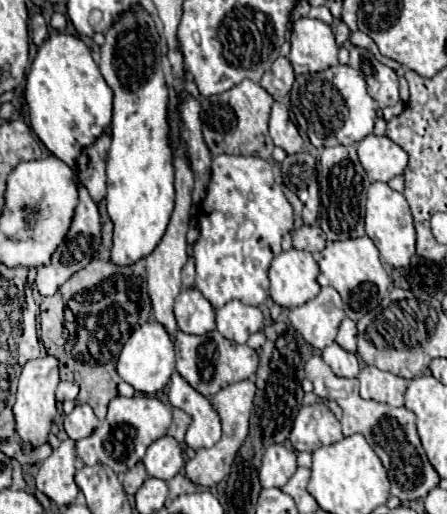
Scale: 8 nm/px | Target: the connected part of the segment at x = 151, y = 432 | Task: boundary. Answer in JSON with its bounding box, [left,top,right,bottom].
[76,395,172,473]

